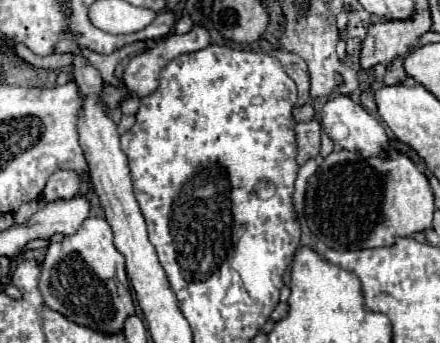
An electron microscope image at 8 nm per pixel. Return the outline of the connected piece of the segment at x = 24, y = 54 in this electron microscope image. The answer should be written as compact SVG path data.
M18 45L16 51L18 51L18 55L20 55L26 63L30 63L30 65L34 65L34 67L38 67L38 69L54 69L54 71L56 71L56 69L64 69L64 67L72 65L73 62L71 53L54 53L48 55L48 57L38 57L38 55L32 55L32 51L28 51L28 47L24 47L24 45Z

